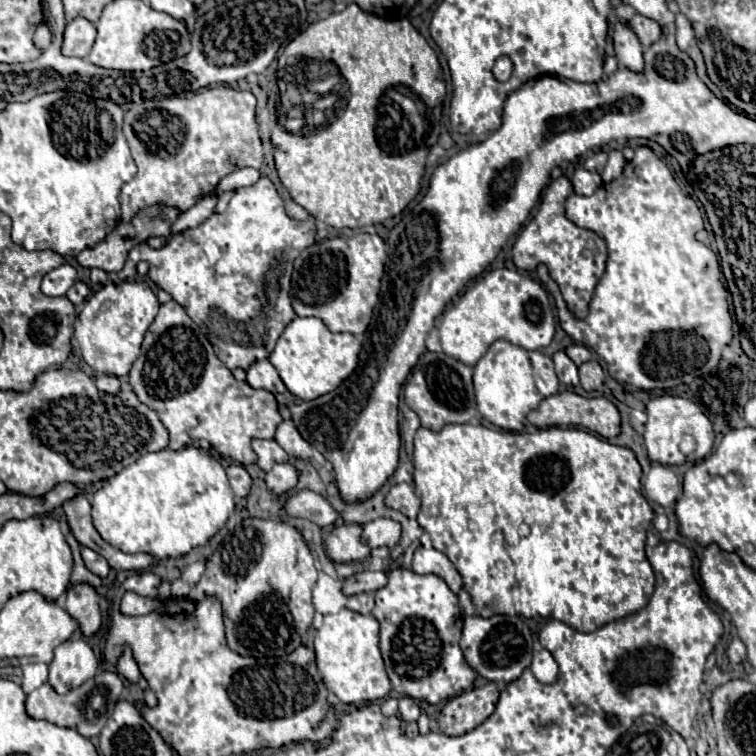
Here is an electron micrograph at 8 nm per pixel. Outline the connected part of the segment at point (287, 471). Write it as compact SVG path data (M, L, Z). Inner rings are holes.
M276 464L268 474L266 474L266 484L272 492L276 494L286 494L288 490L292 490L298 482L298 470L290 464Z

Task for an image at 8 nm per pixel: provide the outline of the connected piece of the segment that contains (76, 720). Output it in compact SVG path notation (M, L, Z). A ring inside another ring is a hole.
M100 672L94 678L90 678L88 682L84 682L82 686L72 688L66 694L58 694L50 684L42 684L40 688L36 688L34 692L28 694L26 712L32 718L48 720L56 726L66 726L66 728L78 730L86 738L92 738L92 736L98 736L100 730L104 728L106 720L110 718L110 712L114 710L118 698L120 698L122 688L124 688L124 684L116 672Z

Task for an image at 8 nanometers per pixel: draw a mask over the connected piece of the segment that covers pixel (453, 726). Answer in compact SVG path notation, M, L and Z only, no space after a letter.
M488 682L480 688L464 692L442 708L438 716L440 732L448 736L460 736L482 724L496 708L498 702L498 686Z

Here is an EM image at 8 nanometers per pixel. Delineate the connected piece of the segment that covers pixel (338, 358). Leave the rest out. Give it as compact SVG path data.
M294 318L280 334L270 364L278 370L288 392L302 400L314 400L332 392L358 364L360 342L352 334L334 334L318 318Z

